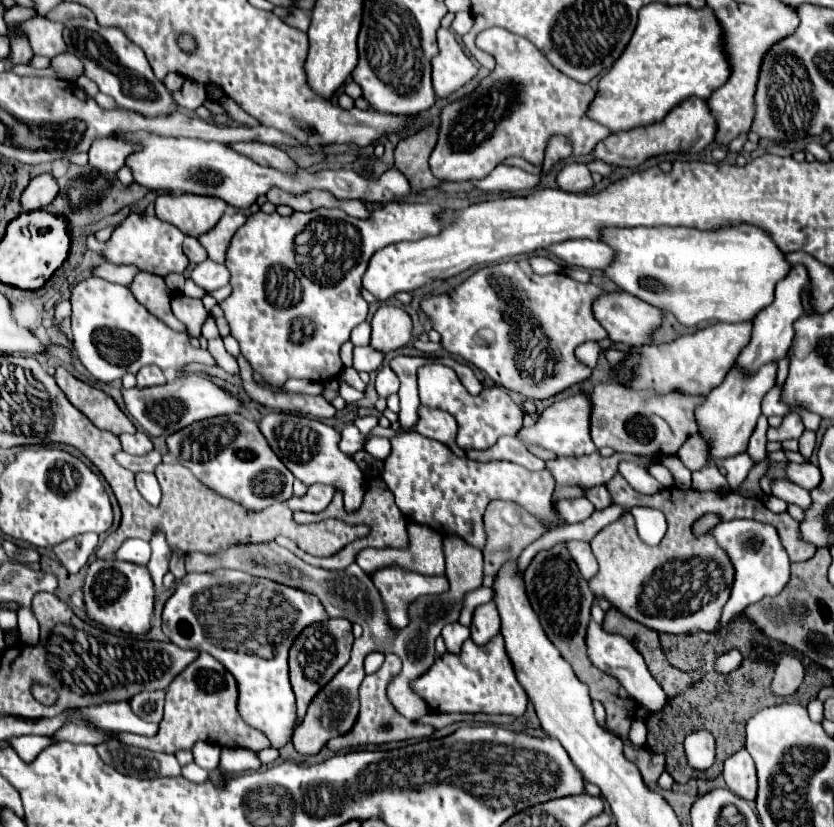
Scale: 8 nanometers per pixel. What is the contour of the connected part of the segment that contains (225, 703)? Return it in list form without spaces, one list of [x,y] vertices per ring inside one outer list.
[[[202,652],[196,662],[186,666],[182,674],[178,674],[166,690],[166,708],[164,720],[160,722],[160,730],[156,736],[136,736],[122,732],[118,740],[130,746],[148,748],[156,752],[174,754],[178,750],[192,750],[196,742],[214,742],[218,746],[228,748],[248,748],[248,750],[262,750],[270,748],[268,736],[252,726],[248,726],[238,710],[236,710],[236,680],[232,674],[210,654]]]

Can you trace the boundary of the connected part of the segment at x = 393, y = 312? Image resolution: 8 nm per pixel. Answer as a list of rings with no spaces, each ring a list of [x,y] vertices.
[[[380,306],[372,318],[370,346],[382,352],[396,350],[412,340],[412,318],[396,306]]]

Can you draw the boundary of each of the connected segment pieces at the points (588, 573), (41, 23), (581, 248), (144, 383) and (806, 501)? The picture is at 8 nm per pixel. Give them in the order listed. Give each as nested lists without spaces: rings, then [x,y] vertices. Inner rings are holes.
[[[570,540],[570,542],[566,542],[566,548],[572,554],[572,560],[578,564],[582,576],[586,580],[590,580],[598,572],[598,564],[596,564],[596,558],[590,550],[590,544],[580,542],[580,540]]]
[[[34,16],[34,18],[26,20],[22,24],[22,28],[28,34],[34,54],[54,58],[54,56],[66,52],[66,44],[62,38],[64,26],[60,22],[50,22],[44,16]]]
[[[568,240],[562,244],[554,244],[548,250],[566,264],[602,272],[616,258],[616,252],[612,248],[608,248],[604,242],[592,242],[592,240]]]
[[[144,366],[144,368],[140,368],[140,372],[136,374],[136,380],[138,380],[138,384],[136,384],[138,388],[158,386],[158,384],[166,382],[164,372],[158,366]]]
[[[774,478],[770,482],[770,488],[772,488],[772,494],[782,498],[784,502],[794,502],[800,508],[808,508],[810,506],[810,494],[808,494],[808,490],[792,484],[786,478]]]

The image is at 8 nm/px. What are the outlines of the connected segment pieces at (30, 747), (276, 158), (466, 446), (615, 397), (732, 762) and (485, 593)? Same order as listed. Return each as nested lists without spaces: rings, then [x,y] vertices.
[[[12,736],[6,740],[20,758],[24,758],[24,762],[32,762],[34,756],[48,744],[54,744],[48,740],[48,736]]]
[[[238,142],[232,144],[230,148],[250,156],[254,162],[260,162],[260,166],[272,166],[276,170],[296,170],[296,162],[278,146],[262,144],[262,142]]]
[[[426,364],[418,370],[418,390],[420,390],[420,402],[428,408],[438,408],[448,414],[452,414],[458,422],[458,434],[456,434],[456,446],[462,450],[486,450],[492,444],[496,444],[498,438],[516,434],[522,426],[522,414],[524,410],[510,398],[510,394],[502,388],[484,388],[478,396],[468,394],[460,380],[456,378],[456,372],[452,372],[448,366],[442,364]]]
[[[618,382],[598,384],[590,394],[592,414],[590,414],[590,436],[596,448],[610,446],[616,452],[630,452],[640,456],[674,456],[688,436],[696,434],[694,410],[702,404],[702,396],[686,394],[666,394],[656,396],[654,392],[638,392]]]
[[[742,748],[724,762],[726,786],[744,800],[756,798],[756,768],[752,756]]]
[[[480,586],[480,588],[468,592],[468,594],[464,596],[464,604],[462,604],[462,612],[460,612],[460,620],[458,620],[458,622],[464,624],[464,626],[470,626],[472,614],[474,614],[476,606],[480,606],[480,604],[484,604],[484,602],[490,602],[490,600],[492,600],[492,588]]]

